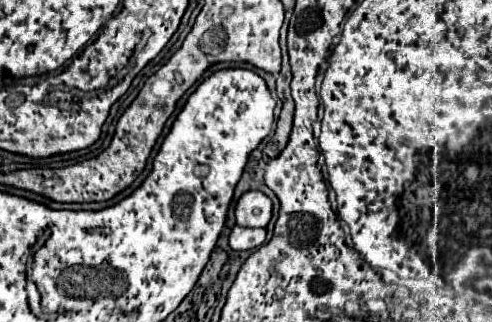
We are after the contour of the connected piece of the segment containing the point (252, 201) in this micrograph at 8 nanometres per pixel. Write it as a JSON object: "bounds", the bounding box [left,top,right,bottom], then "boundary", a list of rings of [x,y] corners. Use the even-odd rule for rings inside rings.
{"bounds":[235,191,273,227],"boundary":[[[247,191],[241,195],[235,207],[237,225],[241,227],[267,227],[271,219],[273,203],[263,191]]]}

